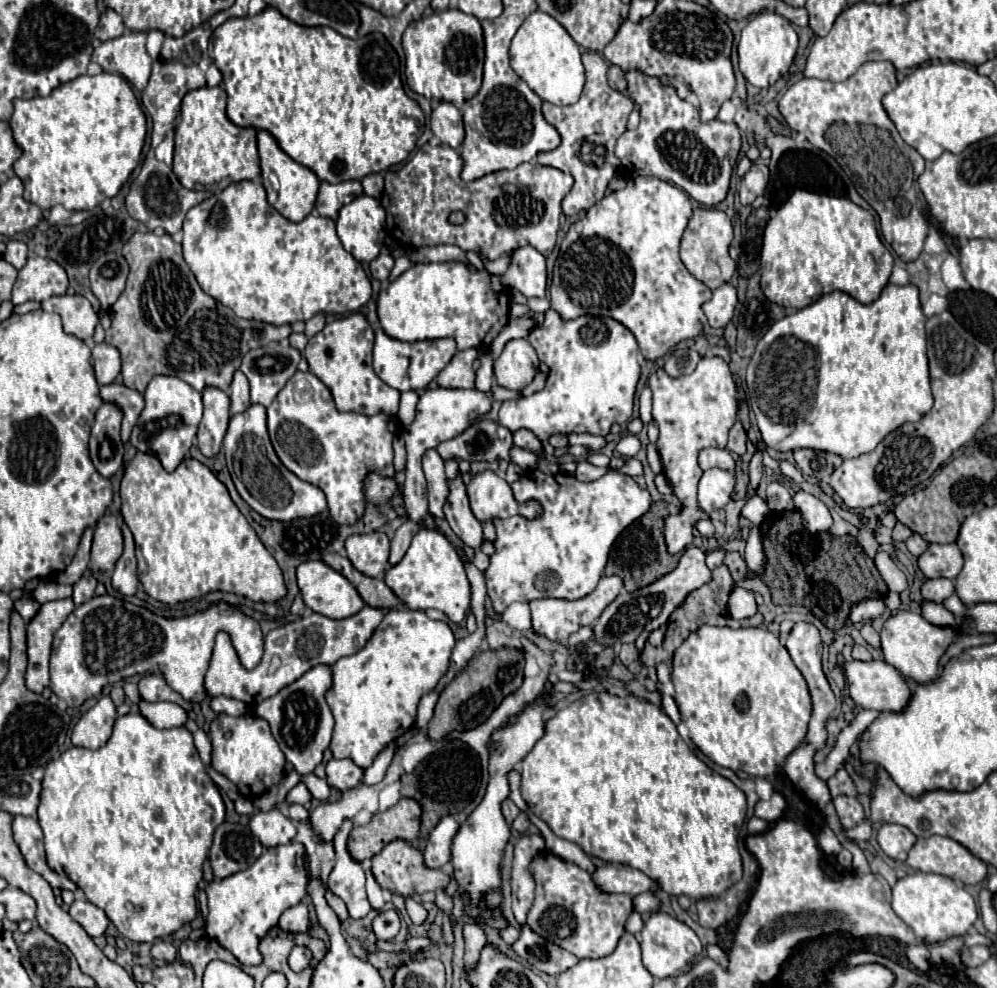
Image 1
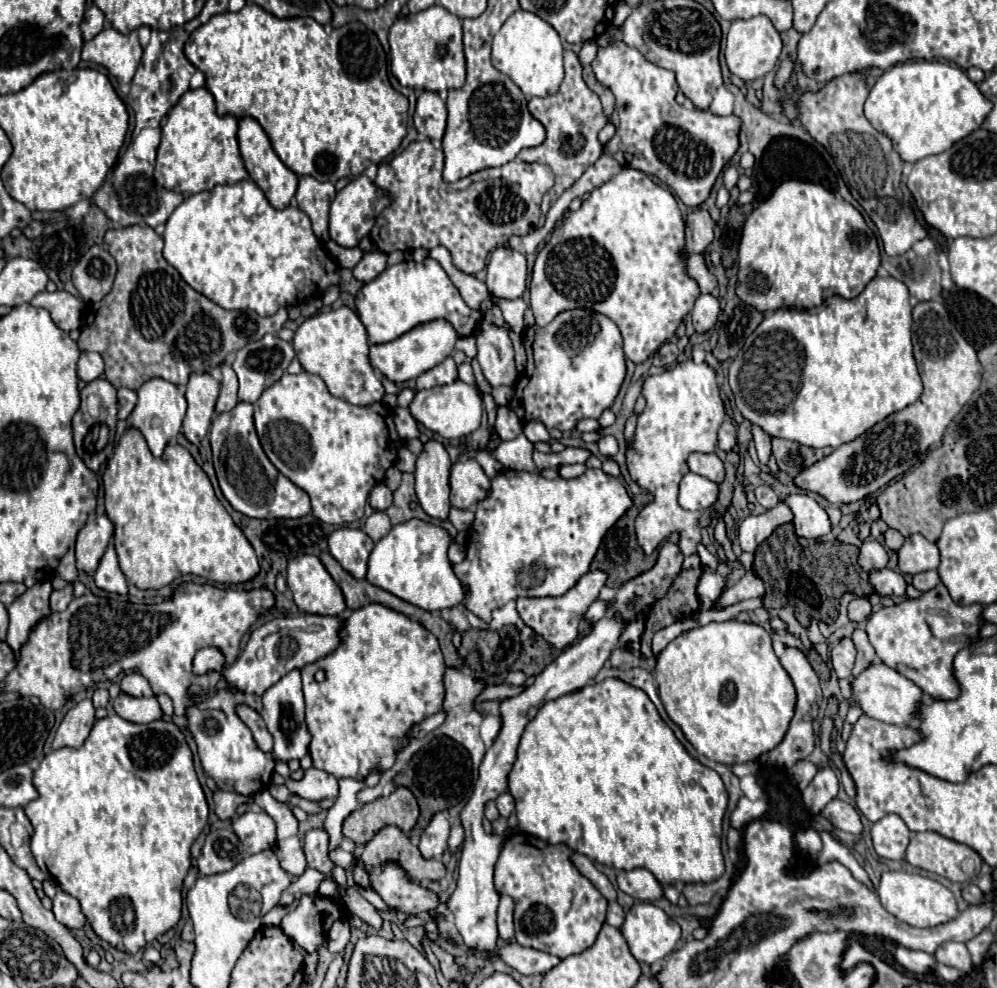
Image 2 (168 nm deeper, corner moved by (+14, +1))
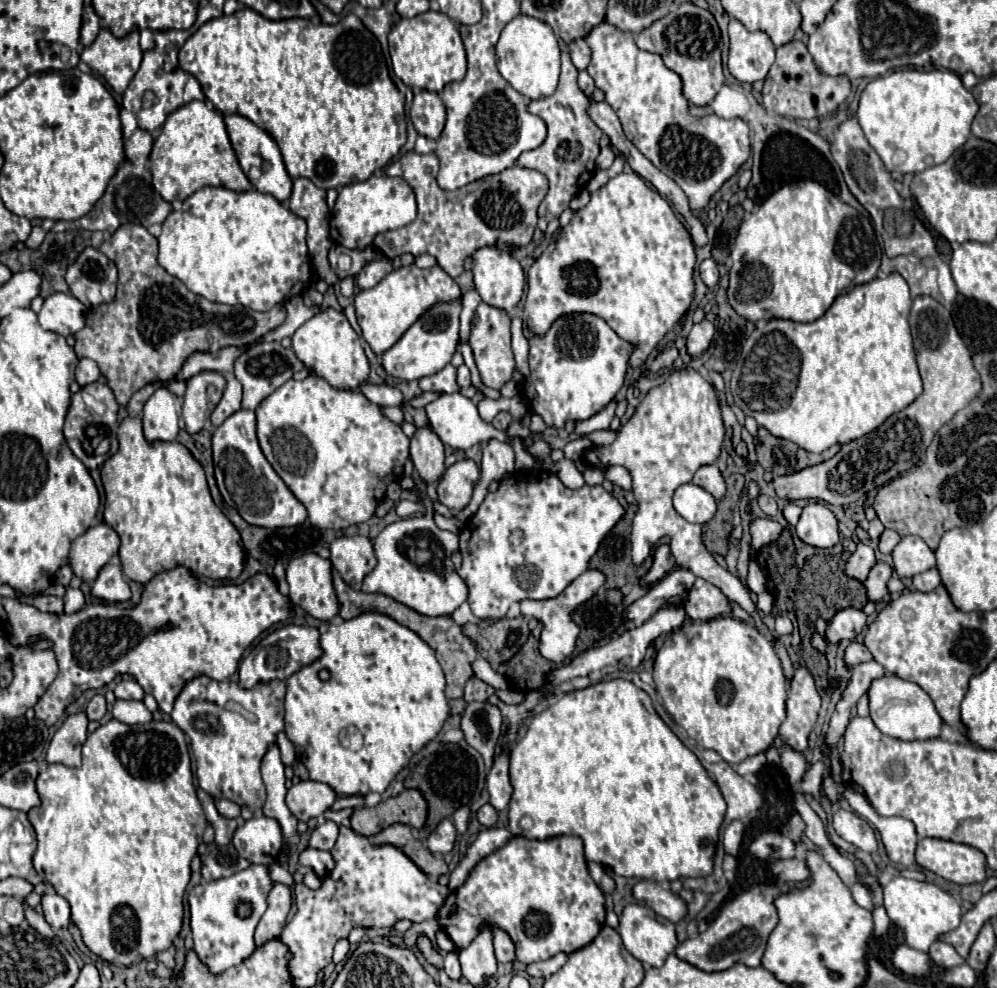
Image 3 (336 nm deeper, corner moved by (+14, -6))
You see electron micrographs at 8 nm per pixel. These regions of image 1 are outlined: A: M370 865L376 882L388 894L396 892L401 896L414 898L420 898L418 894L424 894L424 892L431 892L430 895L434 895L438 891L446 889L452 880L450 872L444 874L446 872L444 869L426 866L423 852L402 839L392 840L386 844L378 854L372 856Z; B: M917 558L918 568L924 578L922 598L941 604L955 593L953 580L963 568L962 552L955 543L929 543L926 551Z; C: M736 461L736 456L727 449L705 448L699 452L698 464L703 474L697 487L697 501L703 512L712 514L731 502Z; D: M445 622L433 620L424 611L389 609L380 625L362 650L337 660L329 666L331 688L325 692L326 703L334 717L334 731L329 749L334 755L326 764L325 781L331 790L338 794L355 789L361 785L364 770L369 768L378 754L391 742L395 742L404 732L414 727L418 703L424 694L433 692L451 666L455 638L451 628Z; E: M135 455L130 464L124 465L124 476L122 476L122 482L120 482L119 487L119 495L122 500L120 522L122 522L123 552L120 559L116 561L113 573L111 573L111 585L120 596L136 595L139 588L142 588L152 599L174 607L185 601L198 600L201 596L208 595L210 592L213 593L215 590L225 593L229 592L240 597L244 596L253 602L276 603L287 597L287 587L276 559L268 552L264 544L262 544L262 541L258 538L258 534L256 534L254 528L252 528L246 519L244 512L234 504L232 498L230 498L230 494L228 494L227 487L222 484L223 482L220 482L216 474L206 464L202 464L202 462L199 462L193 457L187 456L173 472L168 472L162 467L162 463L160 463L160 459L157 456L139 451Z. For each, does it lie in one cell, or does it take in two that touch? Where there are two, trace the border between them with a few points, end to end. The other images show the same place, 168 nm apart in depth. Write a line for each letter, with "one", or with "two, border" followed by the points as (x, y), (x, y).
A: one
B: two, border (924, 579), (948, 577), (952, 580)
C: two, border (703, 471), (714, 466), (733, 472)
D: two, border (333, 758), (348, 758), (363, 770)
E: two, border (122, 523), (124, 522), (127, 525), (133, 537), (136, 575), (140, 587)

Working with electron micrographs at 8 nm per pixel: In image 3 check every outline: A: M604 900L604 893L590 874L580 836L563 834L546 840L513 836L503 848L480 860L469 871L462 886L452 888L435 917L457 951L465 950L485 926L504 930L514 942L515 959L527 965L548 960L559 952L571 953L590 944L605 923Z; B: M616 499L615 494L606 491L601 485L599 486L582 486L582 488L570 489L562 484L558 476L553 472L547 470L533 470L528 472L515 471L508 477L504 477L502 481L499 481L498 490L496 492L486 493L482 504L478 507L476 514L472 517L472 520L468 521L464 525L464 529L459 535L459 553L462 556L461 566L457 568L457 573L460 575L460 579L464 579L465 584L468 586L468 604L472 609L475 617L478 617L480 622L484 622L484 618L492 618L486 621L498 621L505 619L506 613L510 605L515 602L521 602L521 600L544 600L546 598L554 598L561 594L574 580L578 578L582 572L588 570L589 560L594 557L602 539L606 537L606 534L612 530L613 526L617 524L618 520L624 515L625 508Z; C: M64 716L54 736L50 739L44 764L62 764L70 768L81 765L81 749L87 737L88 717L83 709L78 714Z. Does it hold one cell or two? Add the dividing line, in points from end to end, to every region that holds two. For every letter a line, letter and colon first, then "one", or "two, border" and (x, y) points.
A: one
B: one
C: one

